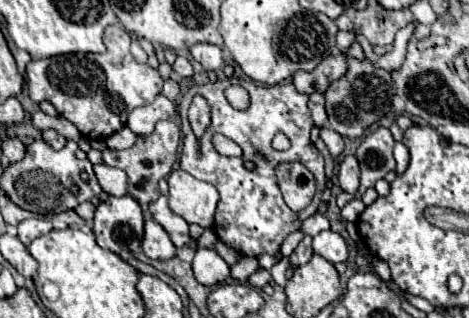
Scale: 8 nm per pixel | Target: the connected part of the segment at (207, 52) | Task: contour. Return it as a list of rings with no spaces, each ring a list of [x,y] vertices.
[[[196,44],[190,48],[194,60],[198,60],[202,64],[204,70],[220,70],[224,66],[224,58],[222,58],[222,50],[220,46],[214,44]]]

